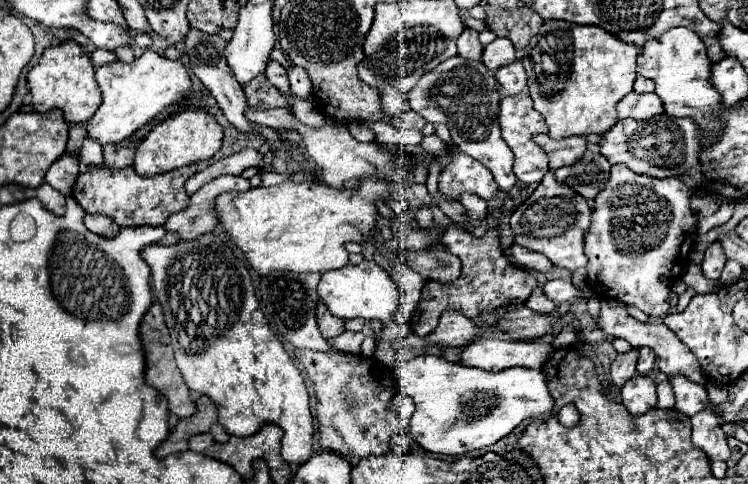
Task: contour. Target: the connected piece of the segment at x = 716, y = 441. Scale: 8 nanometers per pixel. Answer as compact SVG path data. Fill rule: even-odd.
M710 408L692 416L692 442L702 448L710 460L728 460L730 448L726 444L726 434L720 428L716 414Z

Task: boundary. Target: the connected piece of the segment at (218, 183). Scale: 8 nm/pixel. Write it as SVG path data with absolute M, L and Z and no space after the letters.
M220 176L204 184L196 194L192 194L188 208L172 214L164 224L164 228L170 232L178 232L180 240L192 240L192 238L198 238L200 234L212 232L218 224L218 214L214 210L216 198L222 192L248 190L248 188L250 188L250 182L246 182L246 178Z

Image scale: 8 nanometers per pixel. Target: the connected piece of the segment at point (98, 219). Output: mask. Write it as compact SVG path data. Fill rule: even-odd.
M86 214L83 222L90 232L106 236L106 238L114 238L120 232L120 226L112 224L112 220L102 214Z

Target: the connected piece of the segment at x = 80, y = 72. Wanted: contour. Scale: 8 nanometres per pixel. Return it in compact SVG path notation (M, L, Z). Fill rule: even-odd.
M74 40L44 50L40 62L28 72L28 88L36 112L48 112L52 108L60 108L70 124L88 122L102 102L98 84L94 80L92 60Z

